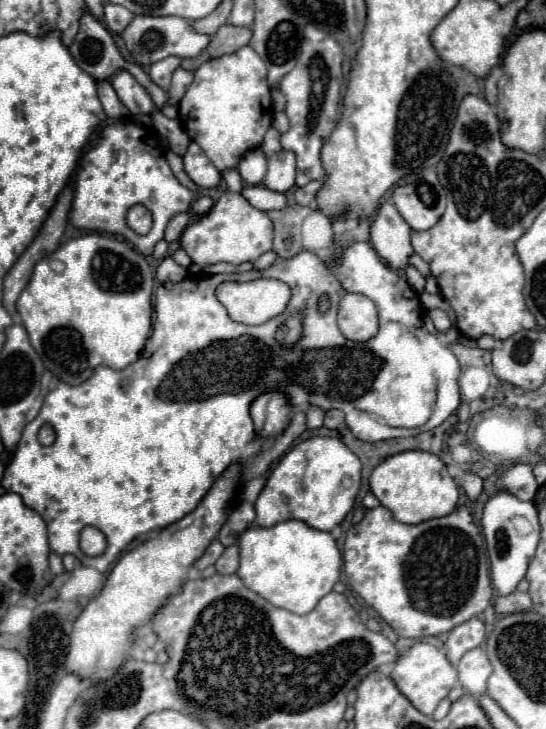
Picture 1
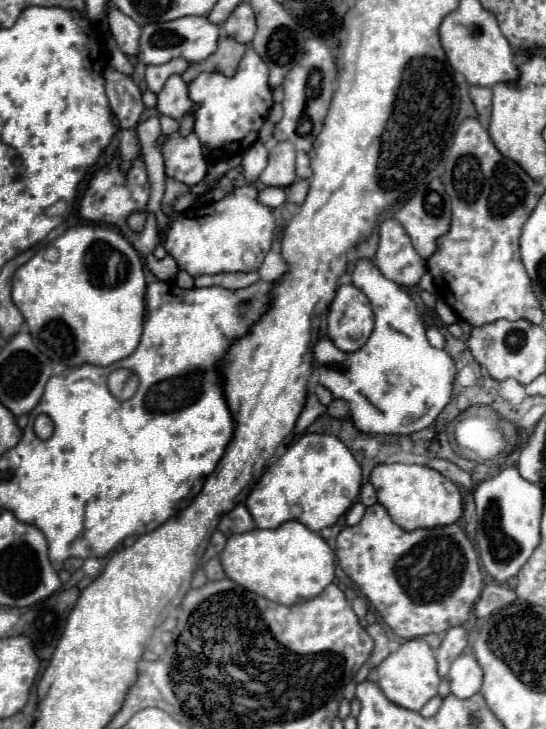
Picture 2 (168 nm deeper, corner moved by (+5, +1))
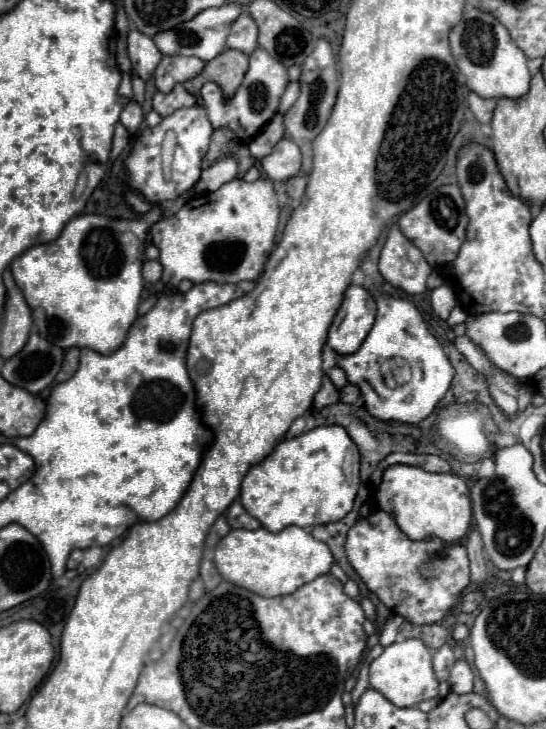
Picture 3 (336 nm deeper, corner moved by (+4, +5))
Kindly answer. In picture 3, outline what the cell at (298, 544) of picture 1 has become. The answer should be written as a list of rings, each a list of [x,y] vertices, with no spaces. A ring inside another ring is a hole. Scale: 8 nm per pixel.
[[[288,526],[278,534],[266,528],[232,530],[214,548],[214,564],[222,578],[264,598],[292,594],[302,584],[328,574],[332,562],[328,546],[298,526]]]

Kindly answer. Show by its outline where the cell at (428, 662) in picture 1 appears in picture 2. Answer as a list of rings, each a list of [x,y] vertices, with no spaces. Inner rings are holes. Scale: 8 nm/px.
[[[413,638],[401,644],[401,648],[393,654],[389,654],[377,668],[375,680],[385,692],[385,696],[395,702],[397,706],[403,706],[407,710],[419,712],[433,696],[437,696],[437,688],[441,682],[441,676],[437,672],[437,660],[435,652],[423,638]]]

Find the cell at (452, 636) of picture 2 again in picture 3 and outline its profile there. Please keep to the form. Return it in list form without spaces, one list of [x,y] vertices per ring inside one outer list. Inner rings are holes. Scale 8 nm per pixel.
[[[444,644],[440,650],[436,650],[434,654],[434,674],[436,678],[442,682],[442,680],[448,680],[448,672],[454,664],[454,652],[448,644]]]

